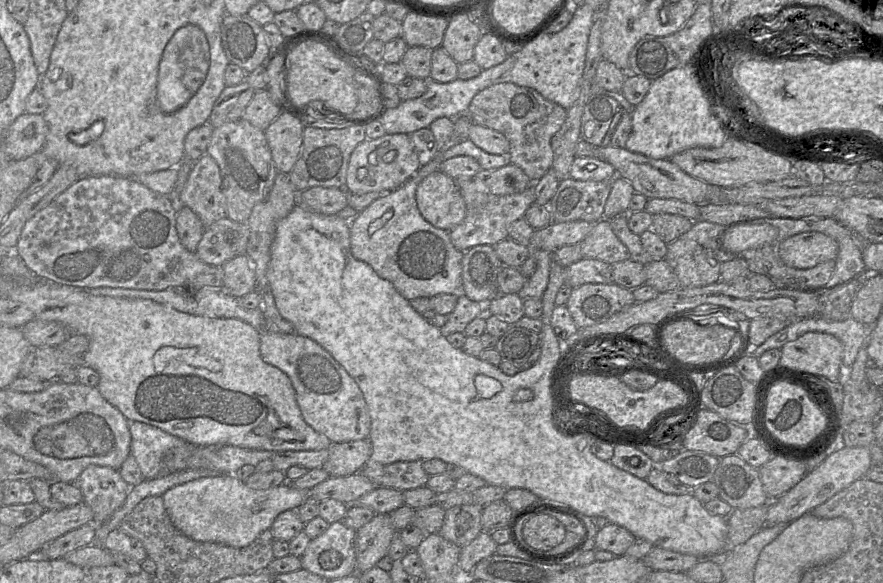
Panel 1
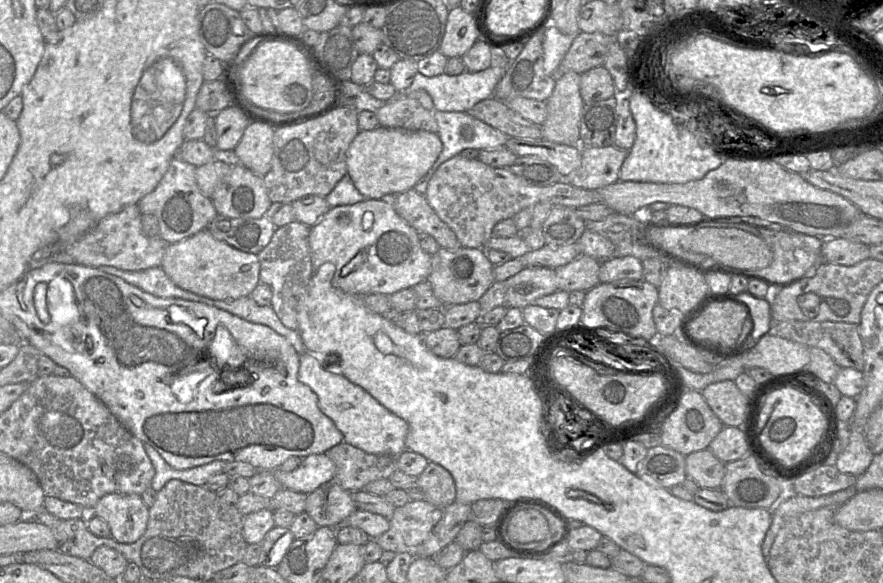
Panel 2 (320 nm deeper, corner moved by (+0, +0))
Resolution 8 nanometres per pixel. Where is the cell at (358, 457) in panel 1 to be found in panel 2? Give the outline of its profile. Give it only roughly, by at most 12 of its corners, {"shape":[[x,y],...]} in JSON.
{"shape":[[325,454],[303,458],[294,471],[272,471],[282,489],[307,496],[335,481]]}

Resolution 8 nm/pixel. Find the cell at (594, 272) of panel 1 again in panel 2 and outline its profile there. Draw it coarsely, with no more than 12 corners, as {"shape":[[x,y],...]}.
{"shape":[[525,267],[502,306],[520,309],[558,290],[555,269]]}

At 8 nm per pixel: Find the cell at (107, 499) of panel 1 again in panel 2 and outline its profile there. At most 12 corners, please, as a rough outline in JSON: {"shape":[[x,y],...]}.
{"shape":[[109,493],[89,514],[105,520],[116,541],[146,531],[141,495]]}

